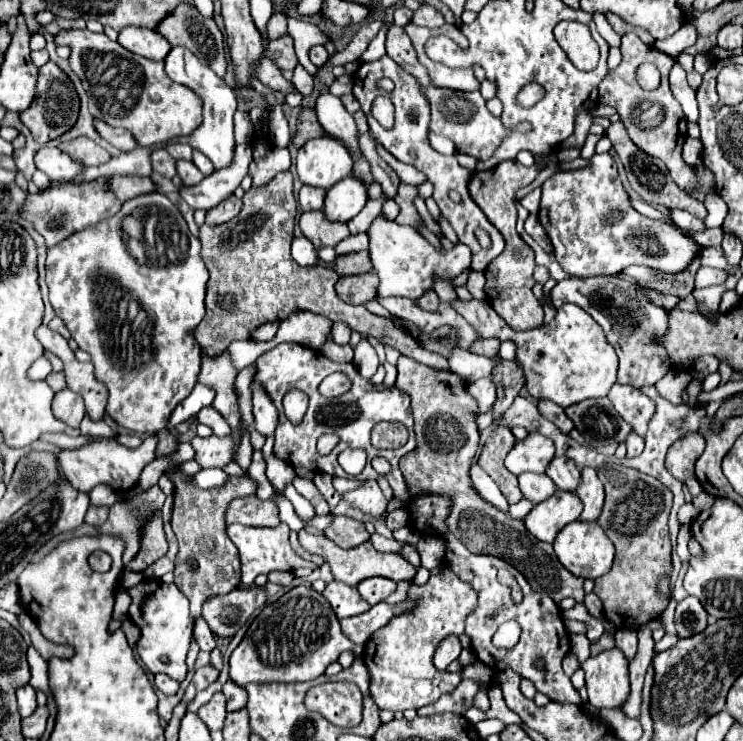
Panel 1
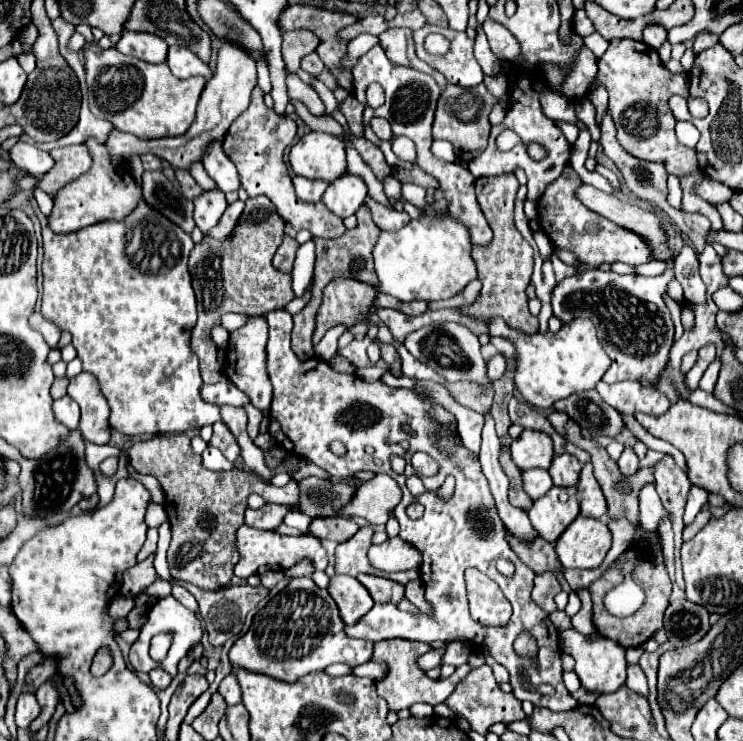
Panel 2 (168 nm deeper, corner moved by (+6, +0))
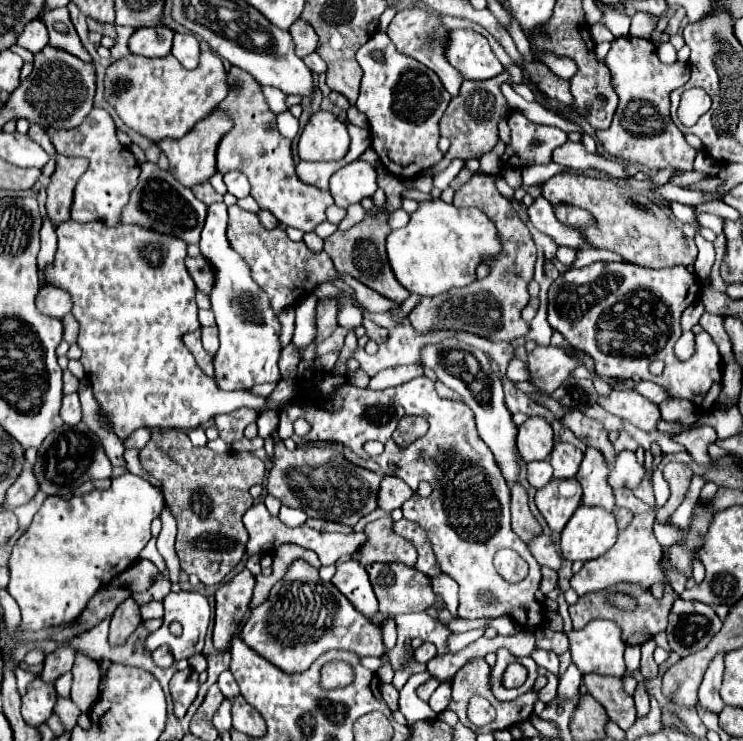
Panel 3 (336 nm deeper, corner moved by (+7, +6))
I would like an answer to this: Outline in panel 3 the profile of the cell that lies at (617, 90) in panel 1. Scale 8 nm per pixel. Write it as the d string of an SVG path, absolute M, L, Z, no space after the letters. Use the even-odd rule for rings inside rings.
M638 37L614 39L606 55L606 65L612 73L612 83L620 103L612 125L604 131L596 131L602 147L618 159L640 163L648 169L676 167L680 171L692 171L696 149L686 143L682 131L670 119L670 93L690 79L688 65L680 61L672 65L662 63L656 55L656 47Z

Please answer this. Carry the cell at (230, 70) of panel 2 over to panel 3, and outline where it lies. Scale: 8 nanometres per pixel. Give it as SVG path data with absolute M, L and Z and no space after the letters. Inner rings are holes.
M214 109L206 119L202 119L200 123L194 125L194 131L190 131L182 139L160 141L158 145L170 161L170 173L174 175L174 179L190 189L194 185L206 183L216 173L216 147L218 147L222 135L226 135L230 131L230 127L232 127L232 121L226 115L222 115L222 111Z

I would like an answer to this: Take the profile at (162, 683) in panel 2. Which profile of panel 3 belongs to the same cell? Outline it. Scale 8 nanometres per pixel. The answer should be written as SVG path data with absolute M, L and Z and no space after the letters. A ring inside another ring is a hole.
M166 645L158 647L158 649L152 653L152 657L154 657L156 665L160 665L160 667L170 667L170 665L174 665L174 657L170 655L170 649L168 649Z

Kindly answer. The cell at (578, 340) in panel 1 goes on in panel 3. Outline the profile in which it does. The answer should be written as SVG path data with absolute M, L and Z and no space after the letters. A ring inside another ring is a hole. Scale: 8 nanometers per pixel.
M537 345L532 353L528 353L528 369L534 377L532 381L546 395L552 393L564 379L568 379L578 365L582 363L576 357L570 357L558 347Z

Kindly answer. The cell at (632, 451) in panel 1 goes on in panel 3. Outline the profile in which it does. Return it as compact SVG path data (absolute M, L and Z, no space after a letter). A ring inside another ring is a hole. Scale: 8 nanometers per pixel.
M622 451L616 455L612 471L608 475L608 483L612 489L636 489L642 483L644 467L638 463L636 455L630 451Z

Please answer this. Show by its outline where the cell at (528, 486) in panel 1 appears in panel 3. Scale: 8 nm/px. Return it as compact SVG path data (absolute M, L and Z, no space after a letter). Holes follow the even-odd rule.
M532 461L526 465L526 469L528 469L526 479L536 489L540 489L542 485L546 485L552 479L552 465L548 461Z

